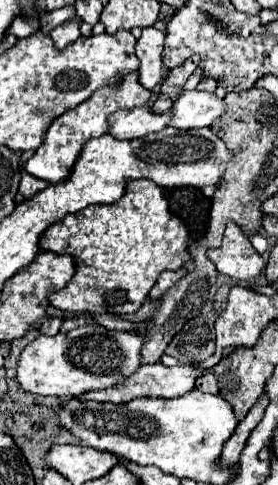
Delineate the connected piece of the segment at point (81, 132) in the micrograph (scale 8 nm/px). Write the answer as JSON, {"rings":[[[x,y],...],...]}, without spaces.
{"rings":[[[131,72],[123,78],[123,82],[117,88],[103,88],[97,90],[89,100],[85,100],[83,104],[79,104],[77,108],[57,116],[57,120],[49,126],[43,144],[35,150],[35,156],[27,160],[27,164],[23,166],[25,172],[29,172],[35,178],[41,178],[45,182],[51,184],[59,184],[65,182],[71,176],[71,170],[77,162],[77,158],[81,156],[81,150],[85,146],[85,142],[89,142],[91,138],[103,136],[109,130],[109,114],[115,114],[117,110],[133,110],[139,108],[143,104],[147,104],[147,100],[151,98],[151,92],[145,90],[139,84],[137,72]]]}

